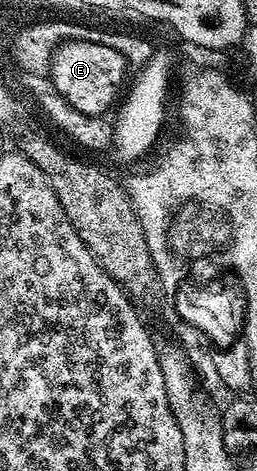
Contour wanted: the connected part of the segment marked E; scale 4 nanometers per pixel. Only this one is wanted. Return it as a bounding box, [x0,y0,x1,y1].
[48,41,127,114]

